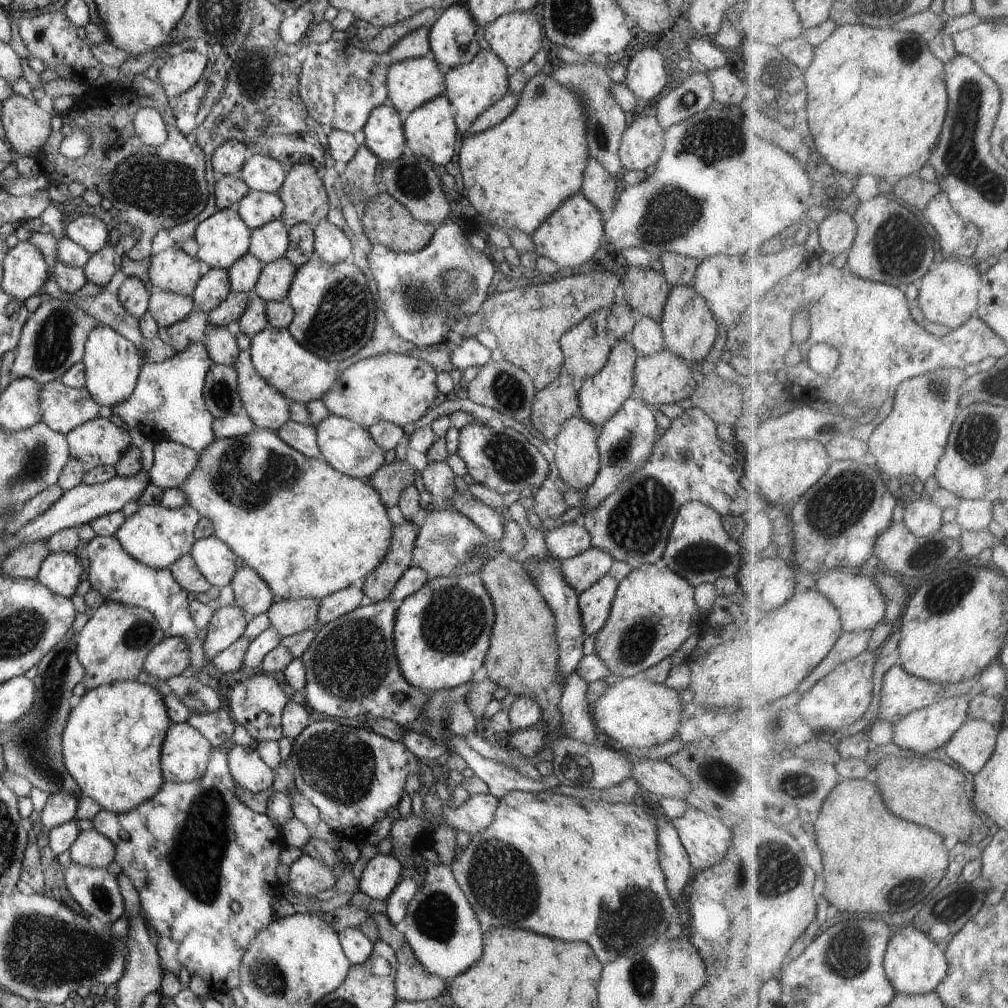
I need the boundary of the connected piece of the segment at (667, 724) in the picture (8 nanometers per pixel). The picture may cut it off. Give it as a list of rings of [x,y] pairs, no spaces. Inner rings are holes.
[[[624,677],[596,700],[591,709],[594,724],[616,740],[623,750],[629,748],[650,748],[670,742],[678,736],[678,726],[684,712],[684,702],[680,702],[680,691],[668,684],[652,682],[640,677]]]

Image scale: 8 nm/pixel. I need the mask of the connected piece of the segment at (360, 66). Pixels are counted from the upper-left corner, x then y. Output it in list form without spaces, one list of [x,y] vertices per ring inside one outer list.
[[[329,39],[327,42],[321,44],[310,42],[299,76],[300,98],[302,98],[304,106],[308,108],[309,115],[318,124],[322,126],[328,124],[332,129],[354,134],[364,128],[370,112],[374,108],[384,104],[384,100],[388,98],[388,67],[379,54],[372,51],[360,50],[360,48],[356,48],[348,40],[335,41]]]

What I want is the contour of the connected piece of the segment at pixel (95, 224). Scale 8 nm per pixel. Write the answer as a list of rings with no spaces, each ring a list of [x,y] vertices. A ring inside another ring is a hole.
[[[79,214],[65,222],[65,236],[79,244],[91,255],[109,244],[110,225],[94,215]]]

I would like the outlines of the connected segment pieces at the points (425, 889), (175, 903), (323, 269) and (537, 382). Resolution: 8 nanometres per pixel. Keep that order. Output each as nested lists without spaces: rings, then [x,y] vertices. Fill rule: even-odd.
[[[432,861],[430,864],[428,864],[428,868],[425,867],[423,869],[422,874],[425,876],[423,878],[424,886],[420,888],[420,890],[416,891],[416,894],[412,897],[412,900],[410,900],[410,904],[408,904],[408,908],[406,911],[406,916],[404,916],[403,919],[398,920],[396,924],[396,928],[404,934],[404,938],[406,938],[406,942],[410,944],[412,950],[414,950],[414,953],[416,954],[416,958],[418,958],[418,962],[426,968],[426,970],[433,975],[439,976],[440,978],[444,978],[446,981],[451,981],[458,976],[458,974],[462,974],[465,970],[468,970],[469,966],[472,966],[476,960],[480,960],[482,958],[482,942],[483,942],[483,934],[484,931],[481,928],[480,921],[478,920],[478,916],[476,916],[476,913],[474,912],[474,909],[472,908],[472,905],[468,902],[468,899],[465,897],[465,894],[462,892],[462,889],[460,888],[460,885],[458,882],[456,882],[456,878],[454,878],[452,869],[450,870],[451,866],[439,866],[432,864]]]
[[[234,740],[232,742],[224,742],[224,746],[220,748],[212,747],[212,754],[210,754],[210,762],[208,762],[208,768],[202,778],[199,778],[196,782],[192,783],[180,783],[165,781],[160,790],[140,804],[136,806],[134,810],[130,810],[129,813],[116,814],[116,812],[110,812],[108,810],[101,809],[94,817],[93,824],[94,829],[98,830],[100,834],[104,834],[106,838],[110,838],[110,842],[115,846],[115,860],[120,864],[122,868],[121,872],[128,876],[128,880],[134,884],[134,888],[138,890],[140,894],[141,909],[144,910],[154,930],[154,938],[156,938],[156,948],[158,948],[158,956],[160,956],[160,966],[162,970],[166,972],[172,972],[179,976],[182,968],[188,968],[191,976],[200,976],[207,985],[211,992],[229,992],[235,988],[240,990],[240,966],[242,966],[242,956],[246,952],[246,948],[250,946],[250,942],[254,940],[256,932],[266,928],[276,914],[273,911],[271,903],[273,899],[283,897],[283,889],[280,886],[280,880],[277,876],[276,868],[279,864],[282,864],[280,860],[280,852],[286,848],[286,843],[282,839],[280,831],[276,828],[276,823],[273,819],[270,819],[266,813],[257,813],[250,810],[248,806],[244,806],[236,794],[234,794],[235,780],[230,774],[230,768],[228,768],[228,755],[226,748],[231,748],[235,745]]]
[[[316,253],[296,271],[286,301],[294,309],[292,322],[287,326],[300,346],[316,356],[337,363],[362,350],[374,330],[376,302],[366,276],[352,261],[336,264],[324,262]]]
[[[592,272],[592,274],[576,274],[566,276],[558,280],[552,280],[537,285],[526,285],[525,287],[498,292],[493,290],[484,304],[474,314],[462,314],[459,318],[457,335],[464,337],[475,337],[482,329],[493,332],[497,338],[498,348],[502,351],[504,359],[519,366],[533,380],[536,390],[542,390],[548,383],[552,382],[563,370],[564,356],[559,345],[560,337],[576,324],[580,324],[586,316],[598,312],[598,310],[610,311],[614,304],[624,302],[624,290],[621,283],[622,278],[610,272]]]

